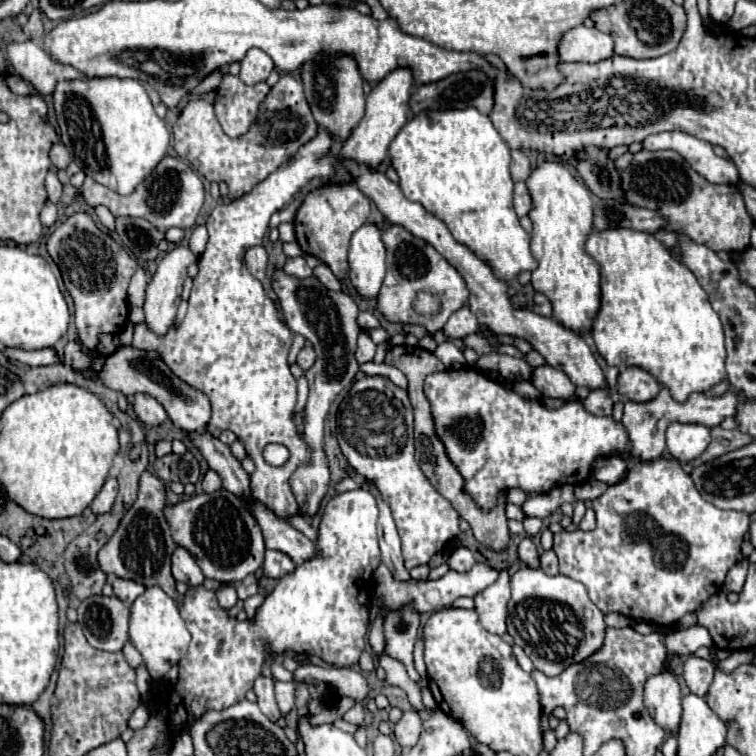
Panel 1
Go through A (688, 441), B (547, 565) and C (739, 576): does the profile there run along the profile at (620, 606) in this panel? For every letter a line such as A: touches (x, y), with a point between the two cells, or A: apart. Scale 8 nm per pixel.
A: touches (673, 458)
B: touches (557, 559)
C: touches (727, 572)

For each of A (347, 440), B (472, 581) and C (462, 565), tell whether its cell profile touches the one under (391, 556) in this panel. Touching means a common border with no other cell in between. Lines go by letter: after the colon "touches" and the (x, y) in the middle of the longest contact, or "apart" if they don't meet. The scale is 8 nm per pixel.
A: touches (393, 520)
B: touches (392, 572)
C: apart

